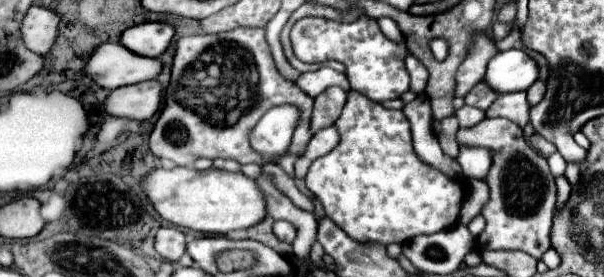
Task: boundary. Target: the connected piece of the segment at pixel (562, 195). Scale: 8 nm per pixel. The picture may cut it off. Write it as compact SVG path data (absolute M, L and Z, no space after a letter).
M565 176L557 178L557 210L561 210L565 206L569 194L571 194L571 186L569 186L567 178Z

